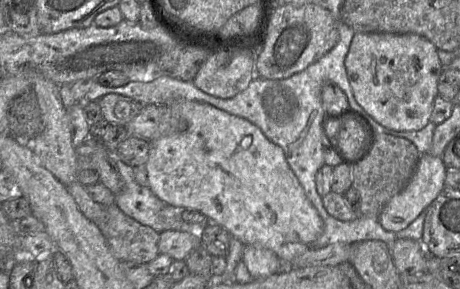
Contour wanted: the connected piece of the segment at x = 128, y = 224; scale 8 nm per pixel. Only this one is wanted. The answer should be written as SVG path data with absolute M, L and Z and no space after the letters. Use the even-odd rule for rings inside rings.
M116 203L106 207L106 216L98 228L121 262L148 264L160 254L160 233L125 215Z

